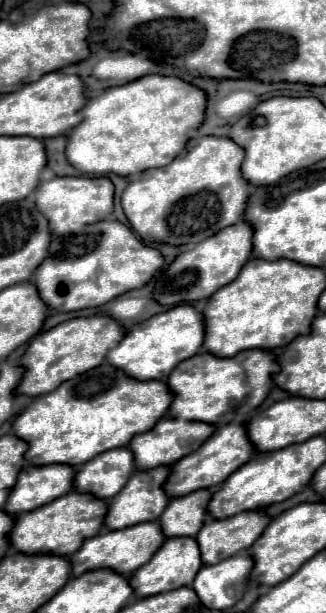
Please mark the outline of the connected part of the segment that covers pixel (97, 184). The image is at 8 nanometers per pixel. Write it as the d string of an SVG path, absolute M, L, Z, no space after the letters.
M56 176L52 180L40 182L40 186L36 188L36 210L44 212L52 234L68 234L72 230L84 228L86 224L100 222L108 218L108 214L112 214L112 206L114 206L114 186L106 176L100 178Z

